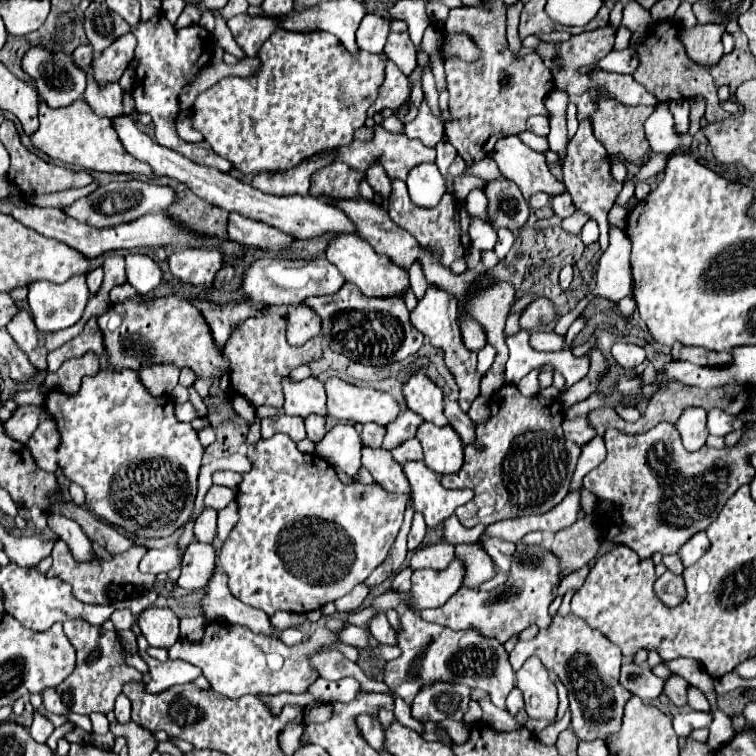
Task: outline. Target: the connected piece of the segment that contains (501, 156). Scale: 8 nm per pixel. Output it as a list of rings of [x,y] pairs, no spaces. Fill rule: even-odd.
[[[517,136],[497,140],[493,160],[497,162],[501,174],[521,188],[526,201],[535,192],[547,192],[549,196],[565,192],[565,186],[549,172],[545,156],[525,146]]]

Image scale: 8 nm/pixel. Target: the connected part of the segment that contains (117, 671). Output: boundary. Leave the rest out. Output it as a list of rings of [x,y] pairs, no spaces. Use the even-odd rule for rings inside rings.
[[[69,620],[63,624],[63,630],[77,652],[77,666],[59,686],[43,690],[45,708],[51,708],[55,714],[111,712],[121,686],[131,680],[141,680],[143,674],[125,664],[125,652],[119,644],[117,632],[109,632],[103,626],[93,626],[87,620]]]

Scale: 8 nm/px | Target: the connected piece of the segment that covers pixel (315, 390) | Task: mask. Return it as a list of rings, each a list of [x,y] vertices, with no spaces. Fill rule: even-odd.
[[[285,376],[285,380],[281,382],[283,394],[285,394],[285,404],[283,404],[283,412],[289,416],[303,416],[307,418],[309,414],[327,414],[325,402],[325,388],[323,382],[315,376],[309,376],[305,380],[291,380],[289,376]]]

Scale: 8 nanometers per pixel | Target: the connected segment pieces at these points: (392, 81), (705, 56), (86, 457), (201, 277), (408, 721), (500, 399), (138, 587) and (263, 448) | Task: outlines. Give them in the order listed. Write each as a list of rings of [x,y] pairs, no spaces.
[[[387,60],[385,64],[385,80],[379,86],[379,96],[375,98],[373,105],[369,107],[367,113],[372,117],[375,112],[381,112],[383,108],[399,108],[409,100],[409,86],[407,86],[407,76],[391,62]]]
[[[697,24],[691,30],[681,30],[679,38],[687,50],[687,56],[699,66],[715,66],[723,56],[721,34],[725,26],[719,24]]]
[[[99,370],[91,378],[85,376],[75,394],[51,390],[45,408],[55,420],[61,440],[57,464],[71,482],[85,490],[85,508],[89,512],[139,538],[169,536],[189,520],[205,448],[197,438],[197,430],[177,420],[171,396],[151,396],[135,370]]]
[[[185,248],[169,254],[167,264],[169,264],[169,272],[181,282],[203,286],[213,282],[215,272],[223,266],[223,256],[215,250]]]
[[[393,696],[393,698],[395,698],[395,718],[397,718],[397,722],[413,728],[418,733],[423,733],[422,723],[415,718],[411,718],[411,708],[403,700],[399,700],[399,696]]]
[[[505,384],[489,402],[491,418],[485,424],[475,426],[475,442],[465,444],[465,462],[455,476],[439,476],[439,482],[445,488],[471,488],[475,492],[473,500],[459,506],[455,516],[465,528],[473,528],[477,524],[495,524],[497,520],[527,516],[527,514],[543,514],[559,504],[569,488],[571,474],[575,470],[581,448],[575,442],[567,442],[561,430],[561,404],[557,400],[545,400],[541,394],[525,398],[511,384]]]
[[[57,540],[53,546],[53,552],[51,552],[53,566],[49,568],[47,576],[67,582],[73,590],[73,596],[85,604],[111,604],[115,608],[131,608],[133,616],[139,616],[139,612],[143,612],[145,608],[155,604],[157,594],[159,594],[159,590],[155,586],[155,576],[143,574],[137,568],[137,564],[145,552],[147,552],[147,548],[135,546],[123,554],[115,554],[111,560],[101,560],[99,564],[89,564],[89,562],[77,562],[71,556],[67,544]]]
[[[275,434],[271,436],[269,440],[257,440],[255,444],[247,446],[247,458],[251,462],[251,470],[241,474],[243,480],[239,484],[239,490],[237,490],[237,496],[235,496],[235,502],[237,502],[237,508],[239,508],[239,522],[233,526],[233,530],[229,532],[229,538],[223,542],[219,554],[217,554],[217,560],[219,560],[219,566],[223,568],[223,572],[229,576],[229,588],[233,592],[233,596],[237,596],[243,604],[249,604],[249,606],[255,606],[255,608],[261,608],[263,612],[267,612],[269,616],[273,616],[275,612],[279,610],[287,610],[287,612],[311,612],[311,610],[319,610],[323,608],[325,604],[345,596],[347,592],[353,590],[353,586],[361,584],[389,554],[397,534],[399,534],[399,528],[403,524],[403,514],[405,514],[405,506],[407,506],[407,496],[403,494],[397,494],[397,492],[387,492],[383,488],[379,488],[379,484],[373,484],[373,486],[363,486],[359,482],[353,482],[353,484],[343,484],[339,478],[337,478],[337,472],[333,470],[333,466],[329,466],[323,458],[315,456],[315,454],[303,454],[297,450],[295,442],[287,440],[287,436],[283,434]]]

